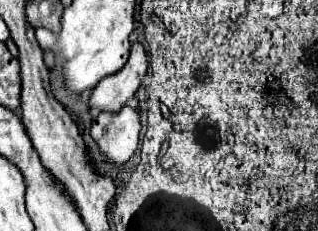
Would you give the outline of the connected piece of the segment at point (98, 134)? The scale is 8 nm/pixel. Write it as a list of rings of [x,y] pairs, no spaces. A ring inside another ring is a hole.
[[[123,105],[117,113],[103,111],[93,119],[91,137],[97,141],[107,161],[123,165],[139,145],[139,107]]]

